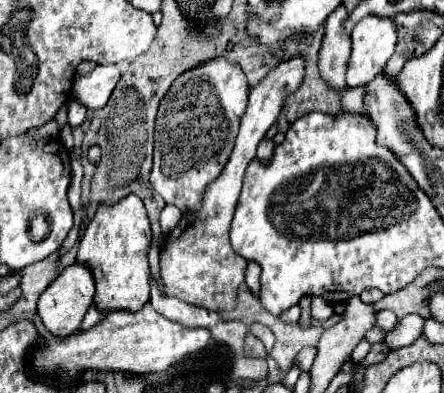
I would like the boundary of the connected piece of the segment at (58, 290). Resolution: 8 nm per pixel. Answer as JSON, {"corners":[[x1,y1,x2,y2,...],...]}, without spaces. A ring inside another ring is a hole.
{"corners":[[73,263,67,265,61,271,61,275,57,275,57,279,53,279,53,283,49,283,49,287,41,293,37,303,37,313,53,335,67,337,81,327,81,321,93,303,93,295,95,295,95,279,91,275,89,265]]}

